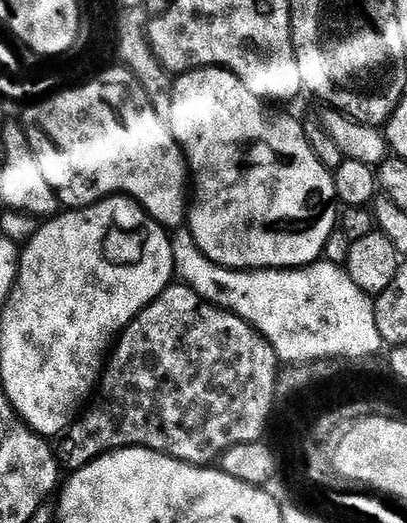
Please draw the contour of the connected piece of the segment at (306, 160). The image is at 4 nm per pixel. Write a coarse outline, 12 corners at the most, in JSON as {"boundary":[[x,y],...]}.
{"boundary":[[231,70],[173,79],[188,229],[231,270],[297,268],[335,201],[303,123]]}

